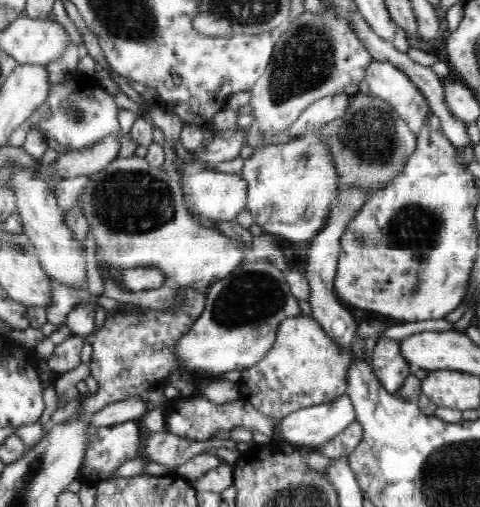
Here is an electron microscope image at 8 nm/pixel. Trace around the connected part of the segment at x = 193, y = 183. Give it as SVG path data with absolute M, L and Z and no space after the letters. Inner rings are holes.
M190 170L185 173L181 188L185 204L195 216L205 216L211 221L234 220L247 206L247 181L239 174L215 171Z

